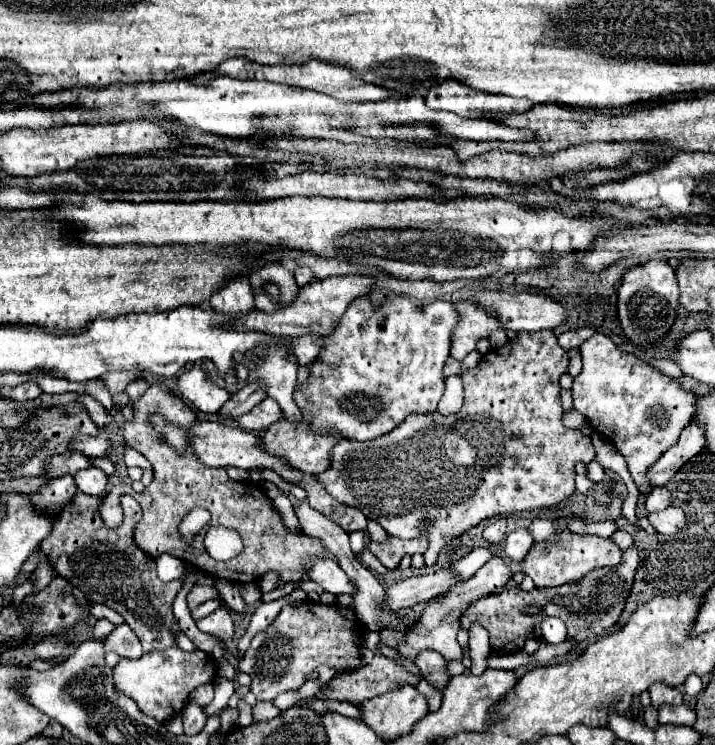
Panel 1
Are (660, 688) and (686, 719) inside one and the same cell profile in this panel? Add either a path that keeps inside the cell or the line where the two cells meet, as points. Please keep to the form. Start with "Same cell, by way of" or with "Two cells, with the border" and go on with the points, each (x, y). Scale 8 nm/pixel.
Two cells, with the border (658, 709), (658, 707), (661, 707), (661, 704), (667, 703), (672, 705), (681, 705), (682, 703), (685, 703)

